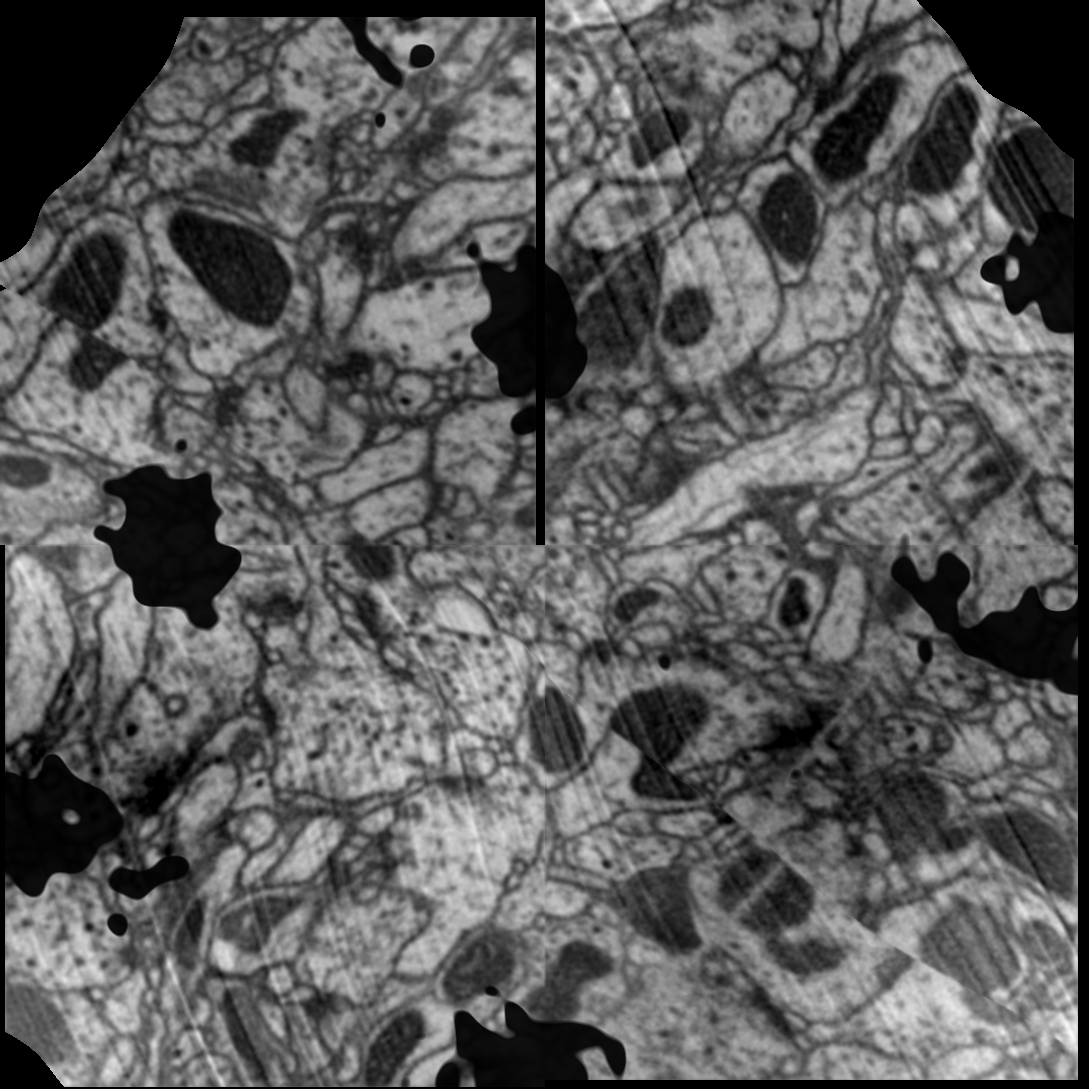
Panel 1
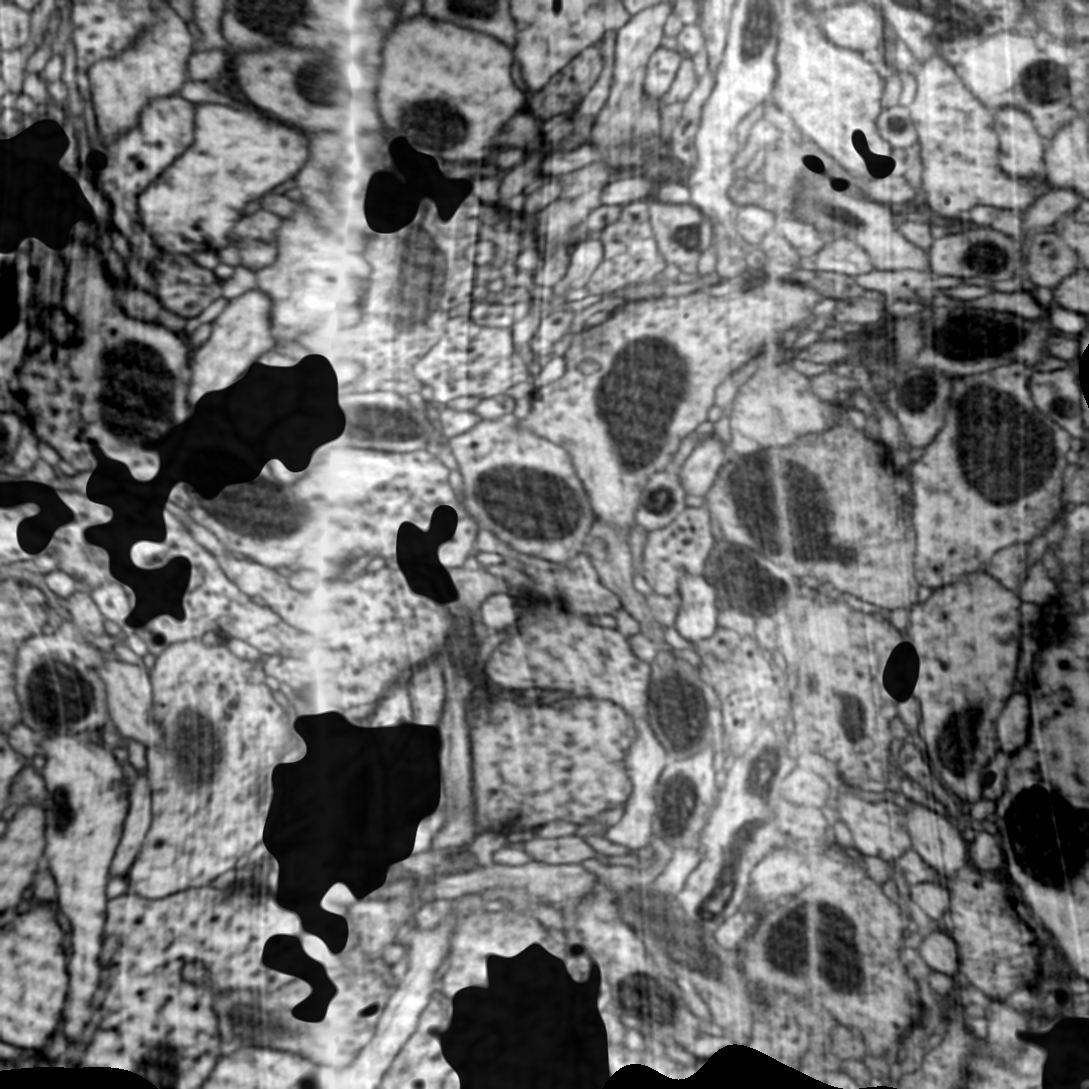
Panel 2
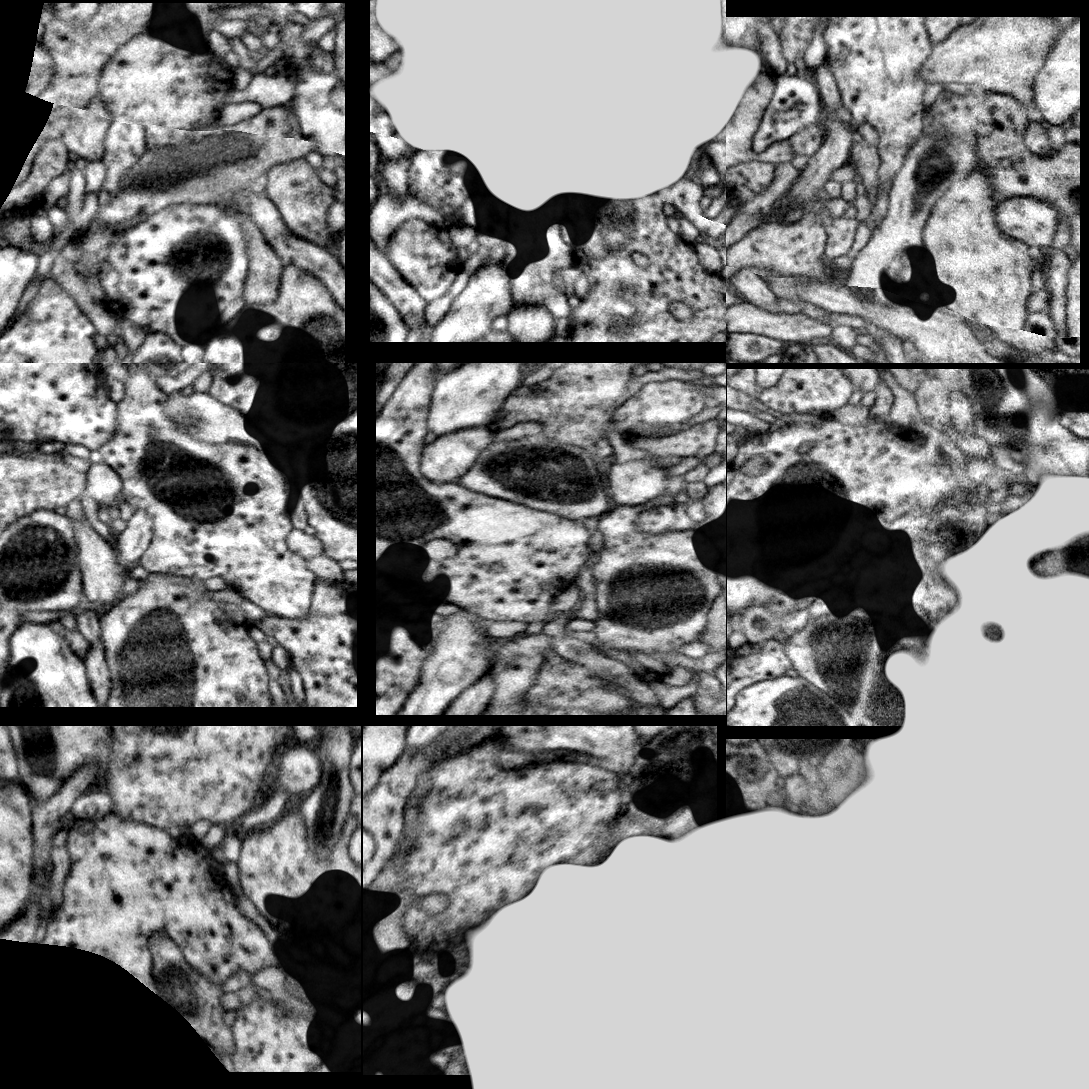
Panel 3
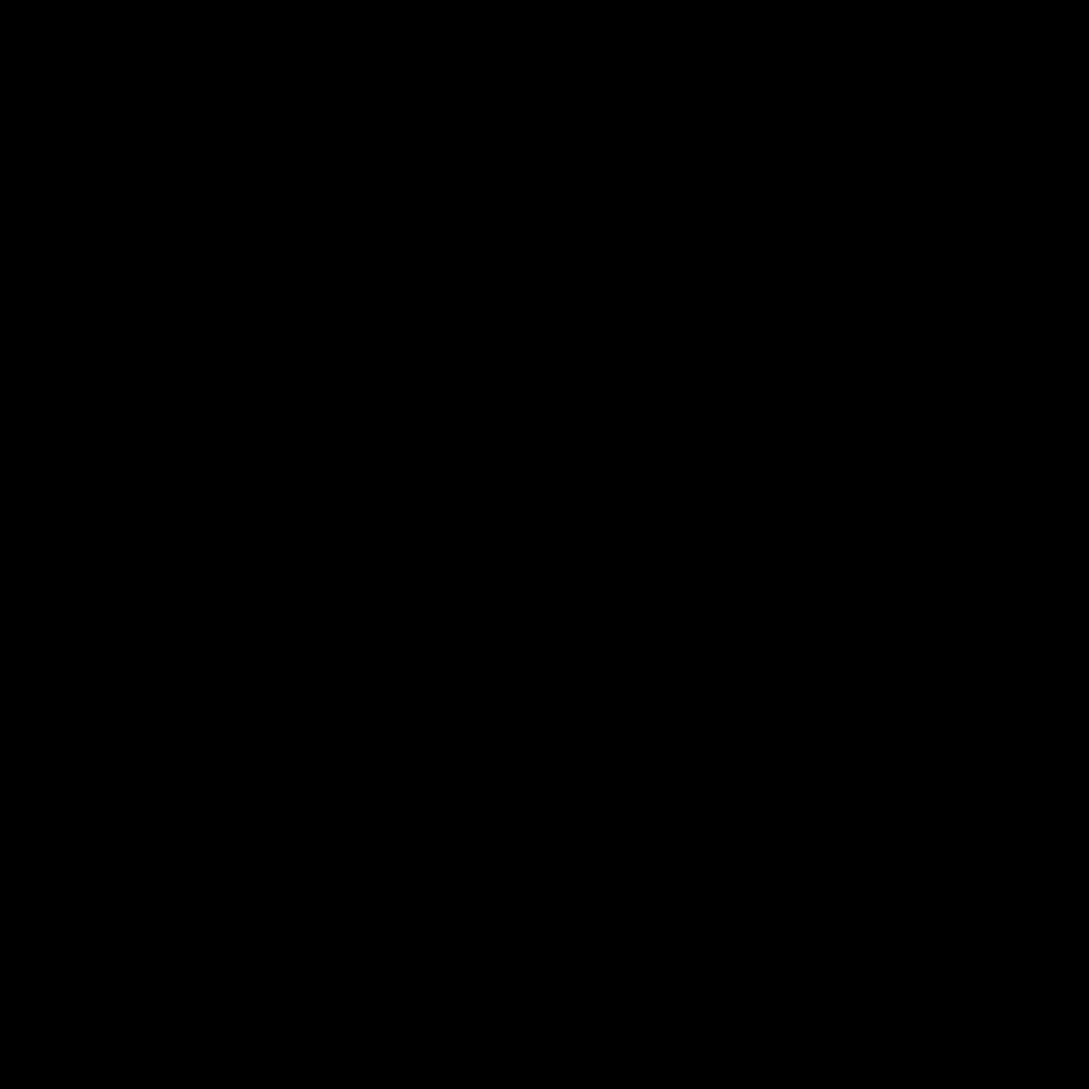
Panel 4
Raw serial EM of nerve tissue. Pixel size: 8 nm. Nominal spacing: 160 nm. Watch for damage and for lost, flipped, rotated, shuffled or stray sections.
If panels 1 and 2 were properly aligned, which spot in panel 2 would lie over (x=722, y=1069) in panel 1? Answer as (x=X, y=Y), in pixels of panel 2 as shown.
(x=869, y=684)

